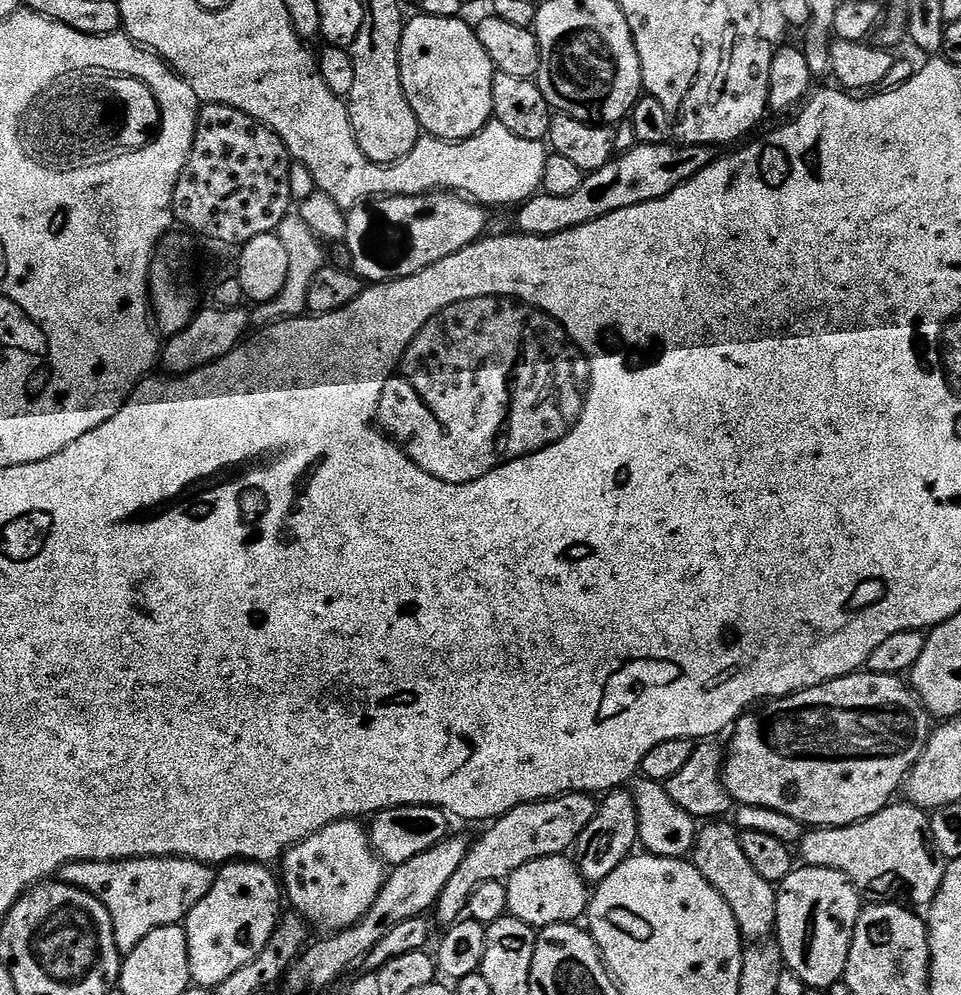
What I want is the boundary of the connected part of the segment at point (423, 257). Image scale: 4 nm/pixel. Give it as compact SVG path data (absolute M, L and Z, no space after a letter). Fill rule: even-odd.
M432 190L427 194L385 194L367 202L357 202L347 209L348 221L343 239L343 243L348 244L348 256L352 259L351 271L365 282L410 278L481 239L489 231L488 212L485 205L451 190Z

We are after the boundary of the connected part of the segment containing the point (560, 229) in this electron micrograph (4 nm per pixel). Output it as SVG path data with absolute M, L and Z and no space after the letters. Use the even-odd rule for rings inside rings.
M642 144L628 152L619 153L597 172L585 175L582 186L572 194L550 196L537 194L515 209L516 224L525 236L553 236L569 232L586 222L594 222L614 210L645 204L670 194L702 170L709 168L714 159L713 149L706 144Z

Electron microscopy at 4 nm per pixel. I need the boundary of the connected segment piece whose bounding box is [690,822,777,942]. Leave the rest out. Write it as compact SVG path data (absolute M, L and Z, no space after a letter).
M708 822L699 829L695 848L690 853L691 863L726 898L726 906L734 910L734 918L740 927L740 935L748 942L764 942L773 935L776 927L776 894L777 889L750 862L746 862L746 854L742 854L740 832L728 822Z

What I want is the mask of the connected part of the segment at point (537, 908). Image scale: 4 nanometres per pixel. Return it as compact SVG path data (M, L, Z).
M567 855L547 856L538 858L534 862L526 862L526 866L518 866L514 874L508 877L508 912L514 918L526 922L531 928L537 930L555 924L570 924L579 921L588 911L590 888L575 863Z

